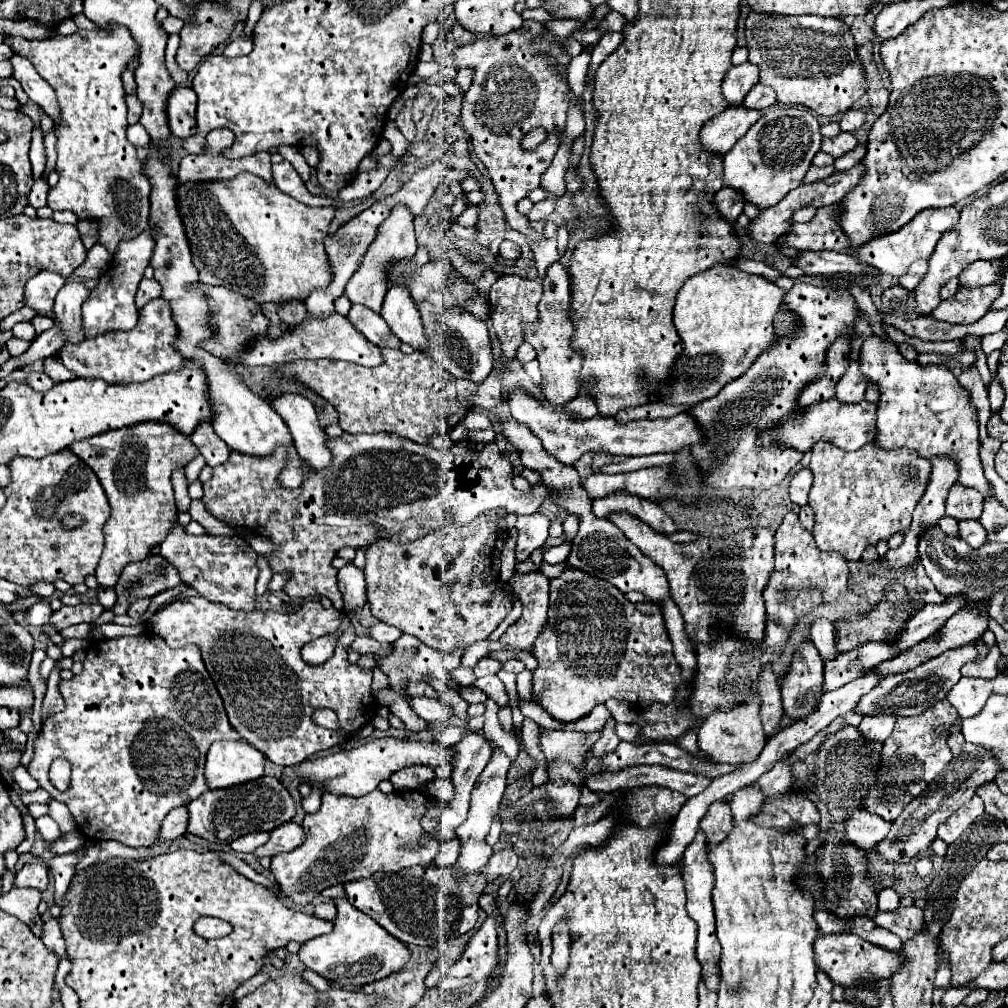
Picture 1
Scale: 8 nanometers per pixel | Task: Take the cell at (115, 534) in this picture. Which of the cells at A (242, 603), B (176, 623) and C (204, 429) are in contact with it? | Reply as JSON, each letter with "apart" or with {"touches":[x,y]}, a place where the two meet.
{"A":{"touches":[168,531]},"B":"apart","C":{"touches":[194,445]}}

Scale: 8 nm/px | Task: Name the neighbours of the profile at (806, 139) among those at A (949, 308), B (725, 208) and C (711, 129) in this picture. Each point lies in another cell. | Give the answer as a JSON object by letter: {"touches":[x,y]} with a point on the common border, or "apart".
{"A":"apart","B":{"touches":[736,190]},"C":{"touches":[742,136]}}

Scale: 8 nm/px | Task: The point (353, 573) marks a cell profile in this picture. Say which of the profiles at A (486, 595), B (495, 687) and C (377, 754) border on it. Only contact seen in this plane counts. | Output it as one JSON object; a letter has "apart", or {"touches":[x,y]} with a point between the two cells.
{"A":{"touches":[365,586]},"B":"apart","C":"apart"}

